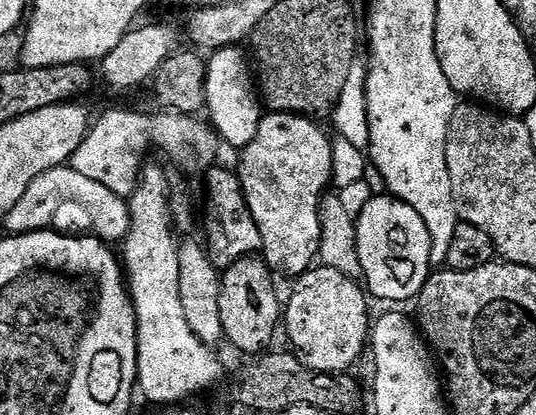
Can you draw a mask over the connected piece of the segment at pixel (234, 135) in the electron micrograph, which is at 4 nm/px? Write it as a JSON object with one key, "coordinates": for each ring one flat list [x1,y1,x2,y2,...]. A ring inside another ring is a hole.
{"coordinates":[[234,46,211,52,207,60,208,76,204,82,206,111,207,114,212,114,211,126,227,146,229,143,236,147,235,149,244,148,252,140,262,118,262,107,254,90,253,76,250,74,250,63,246,55,244,60,240,50,239,46]]}

